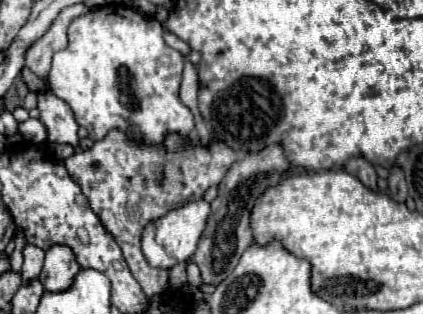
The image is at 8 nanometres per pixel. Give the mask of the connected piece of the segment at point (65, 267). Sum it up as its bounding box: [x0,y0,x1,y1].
[40,246,80,292]

